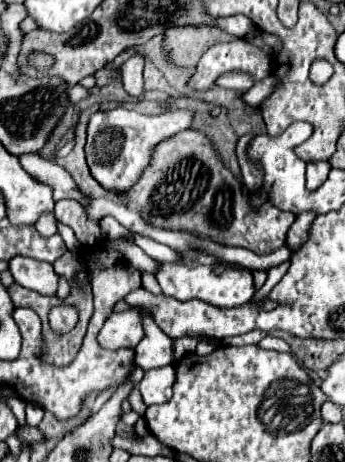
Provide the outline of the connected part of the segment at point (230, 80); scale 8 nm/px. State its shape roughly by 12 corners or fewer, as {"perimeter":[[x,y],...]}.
{"perimeter":[[227,72],[217,86],[247,92],[255,84],[245,72]]}

